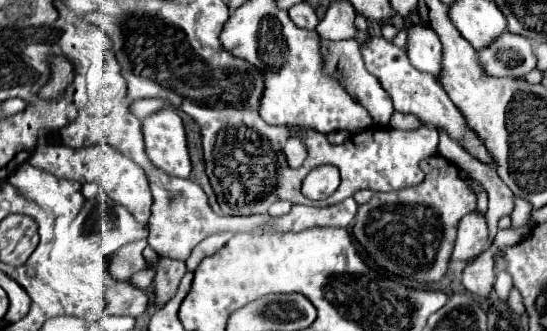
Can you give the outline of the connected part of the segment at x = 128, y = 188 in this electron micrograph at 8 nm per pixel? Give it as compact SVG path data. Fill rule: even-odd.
M63 144L39 145L33 151L33 155L29 157L29 163L37 165L37 169L45 169L47 173L53 173L57 179L77 181L81 185L81 188L86 182L99 183L99 187L111 199L115 199L115 201L119 199L119 203L125 205L135 215L135 219L139 223L147 223L149 217L151 217L153 199L151 199L147 177L145 177L143 169L139 165L135 165L131 159L127 159L125 155L117 153L109 145L93 145L93 147L85 147L85 149L72 149Z

